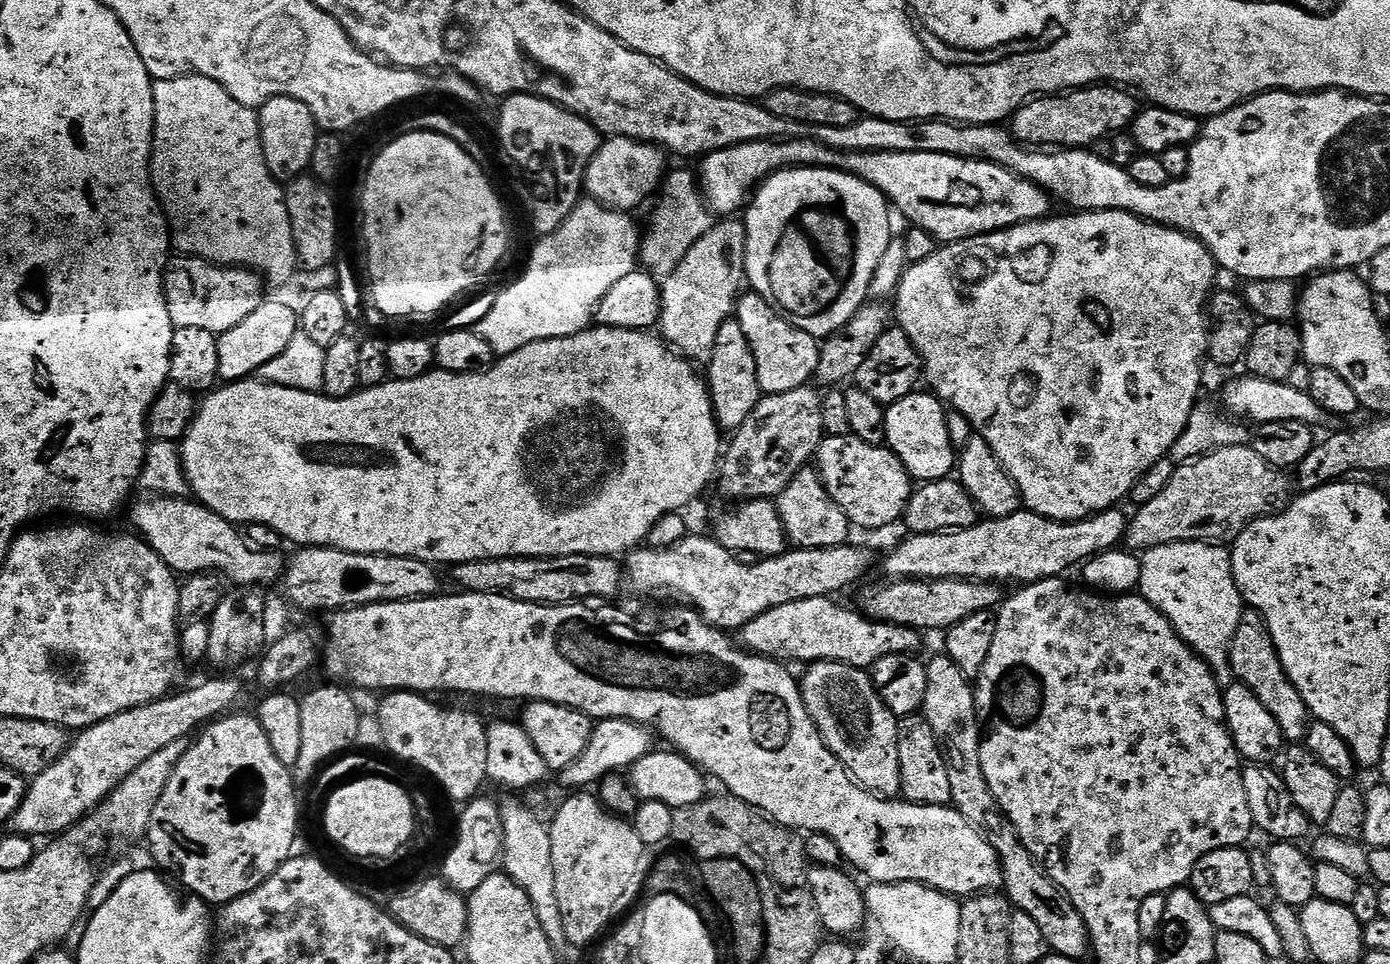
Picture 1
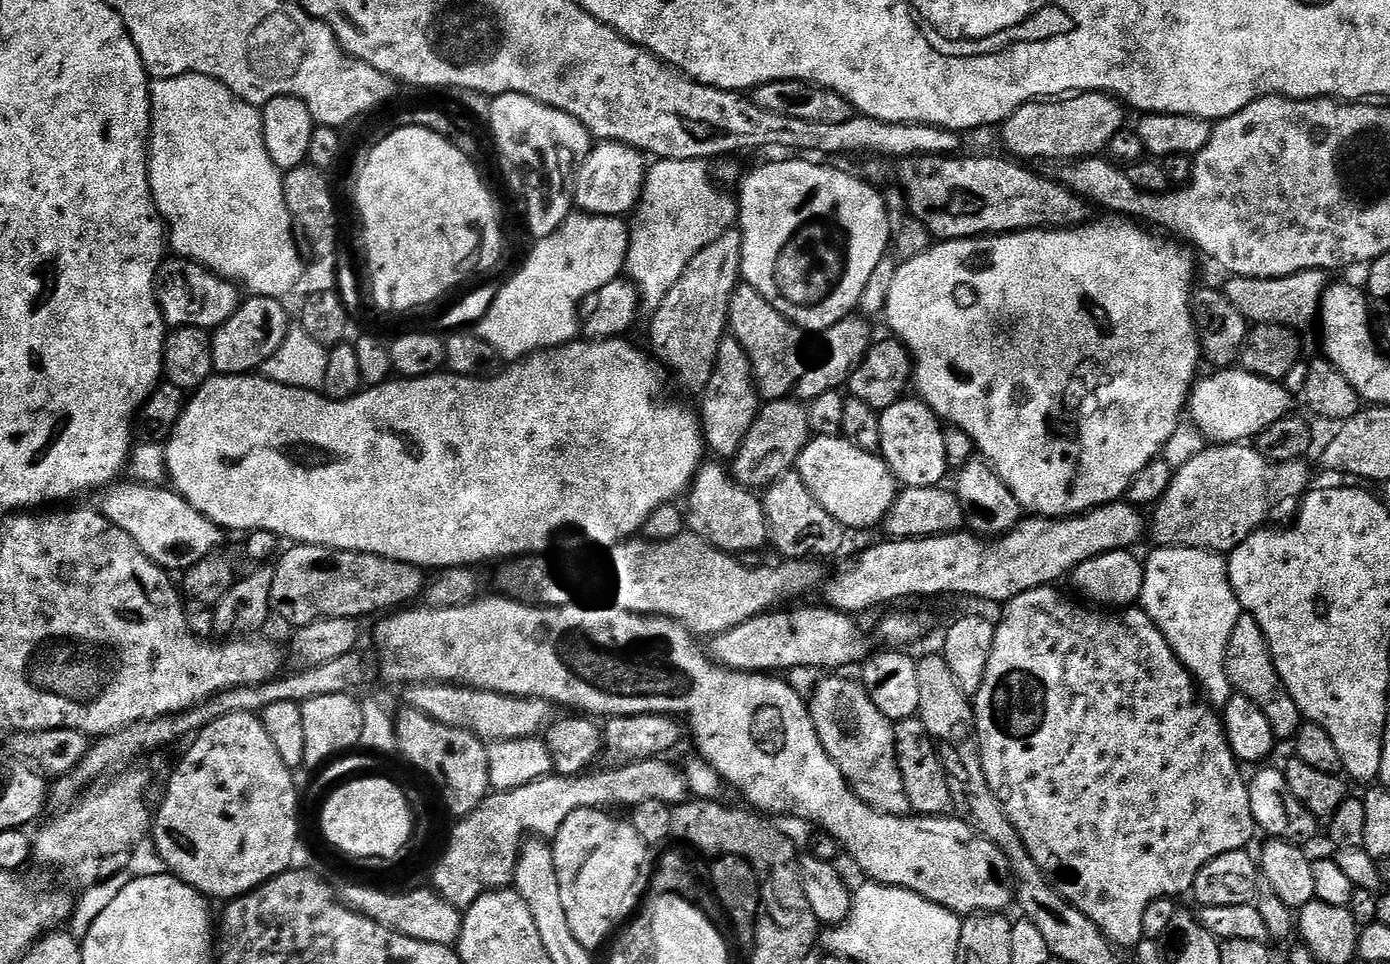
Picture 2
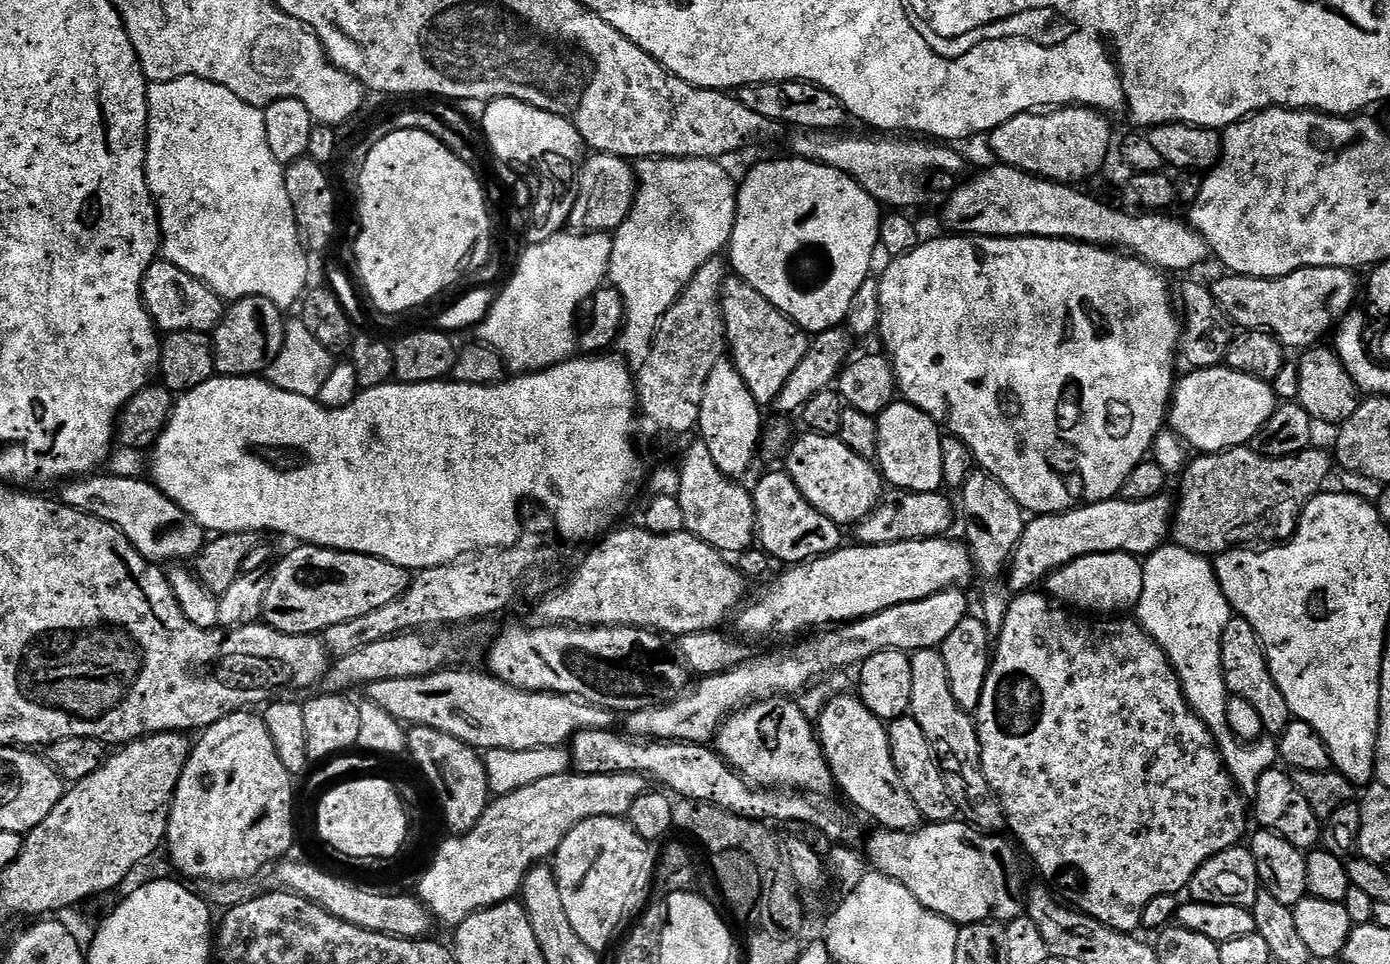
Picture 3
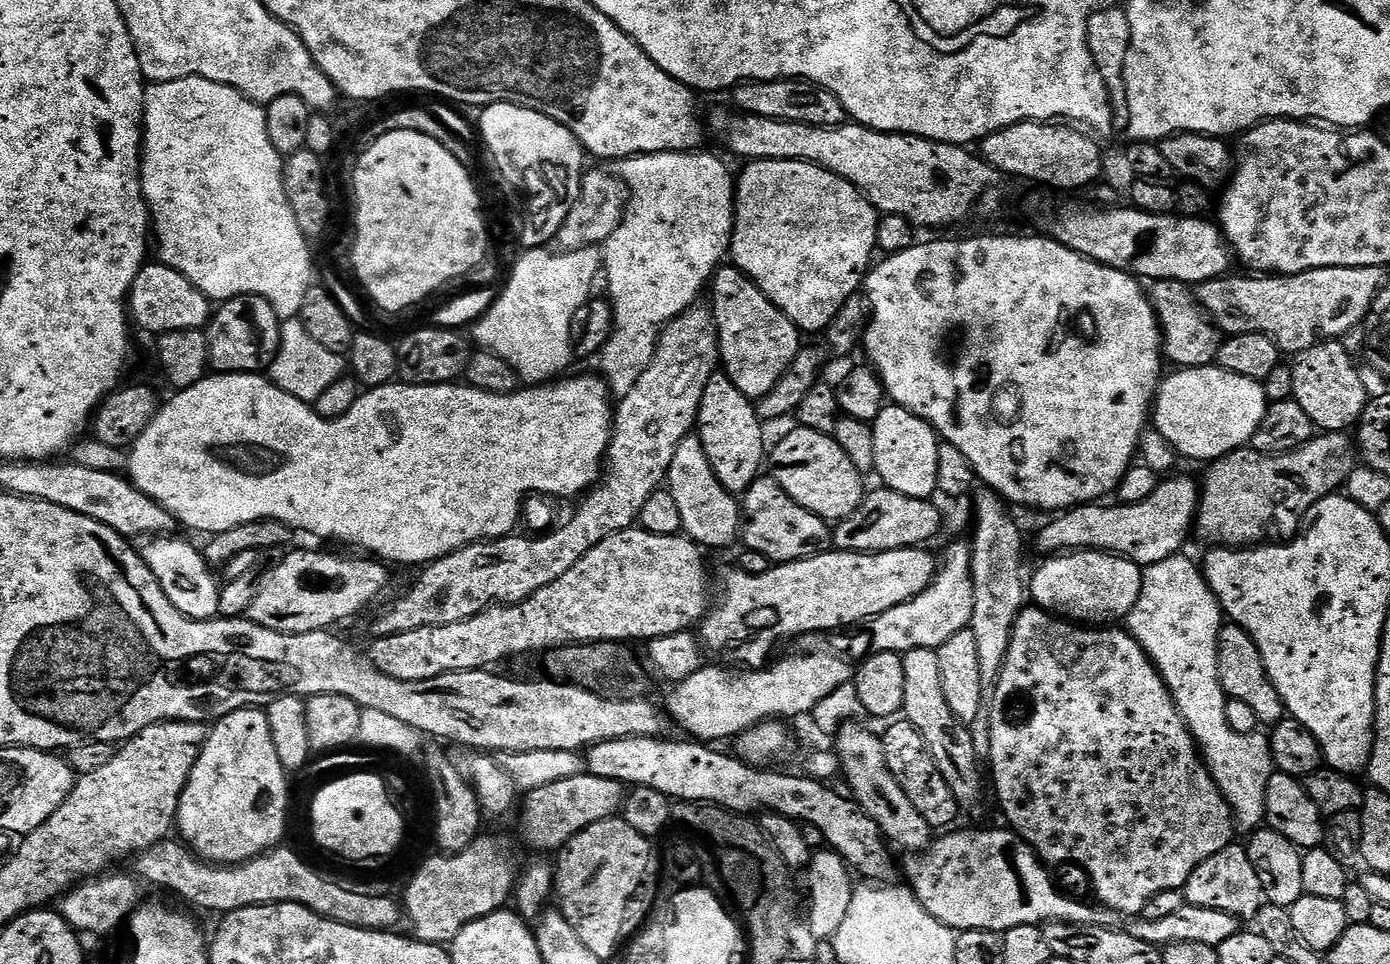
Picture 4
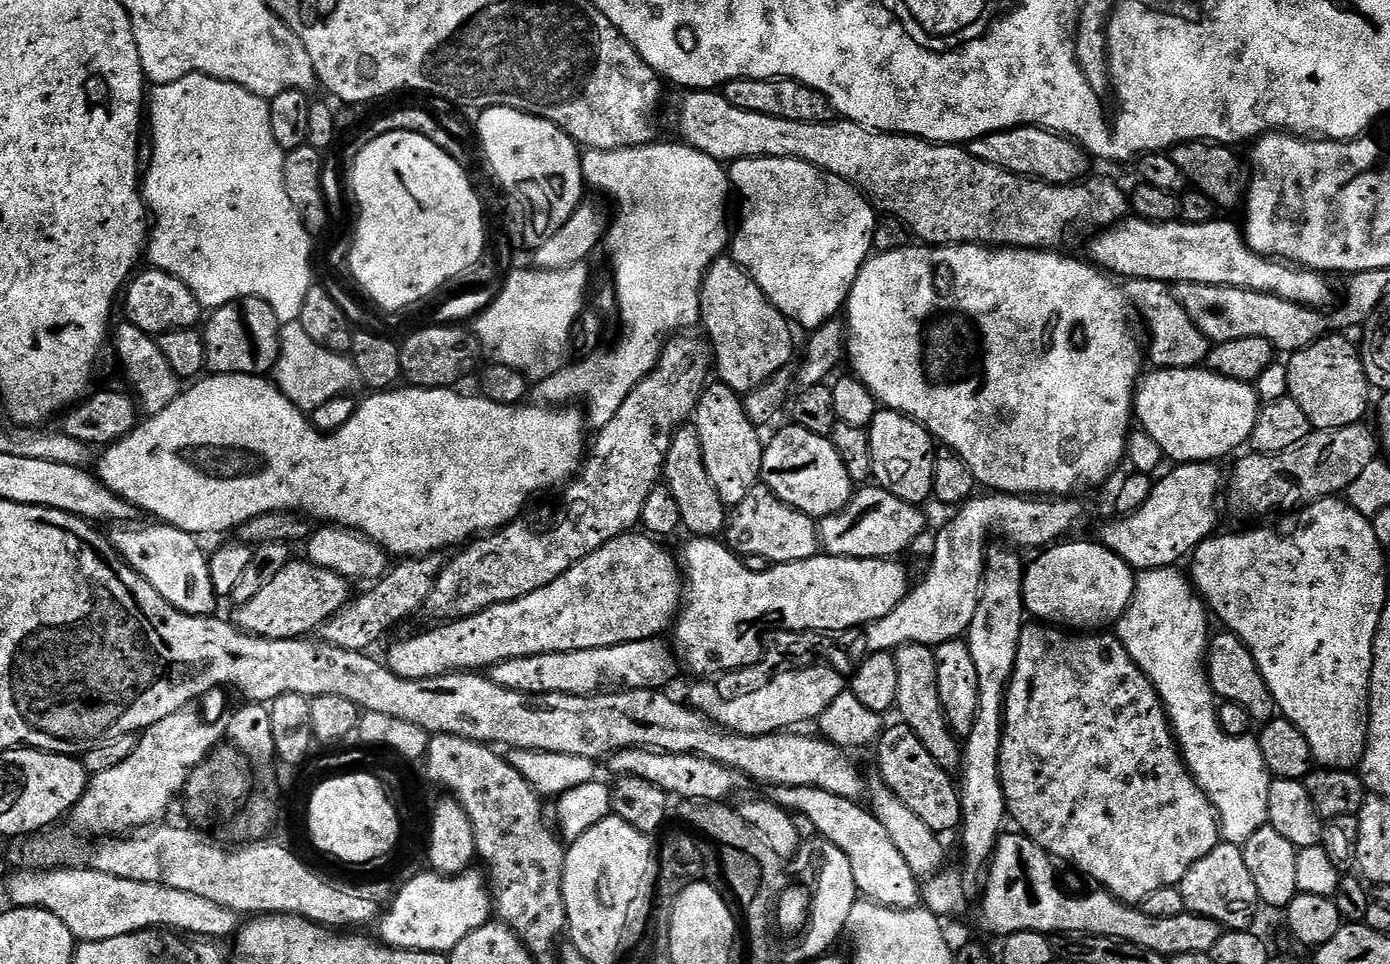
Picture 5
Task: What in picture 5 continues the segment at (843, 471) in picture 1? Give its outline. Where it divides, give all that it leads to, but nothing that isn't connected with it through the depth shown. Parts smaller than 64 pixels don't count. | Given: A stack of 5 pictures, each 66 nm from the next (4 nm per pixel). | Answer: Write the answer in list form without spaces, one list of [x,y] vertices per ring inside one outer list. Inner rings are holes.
[[[788,422],[785,423],[785,428],[780,428],[772,436],[772,441],[769,439],[764,446],[764,457],[762,458],[762,470],[760,471],[760,479],[778,498],[782,498],[782,502],[786,502],[790,506],[794,506],[798,510],[802,510],[810,517],[823,518],[834,514],[838,510],[842,510],[848,503],[852,501],[852,494],[854,485],[850,474],[846,474],[846,465],[842,463],[842,458],[838,458],[838,450],[834,450],[831,439],[826,436],[819,436],[818,434],[810,434],[810,430],[802,430],[802,426]]]

